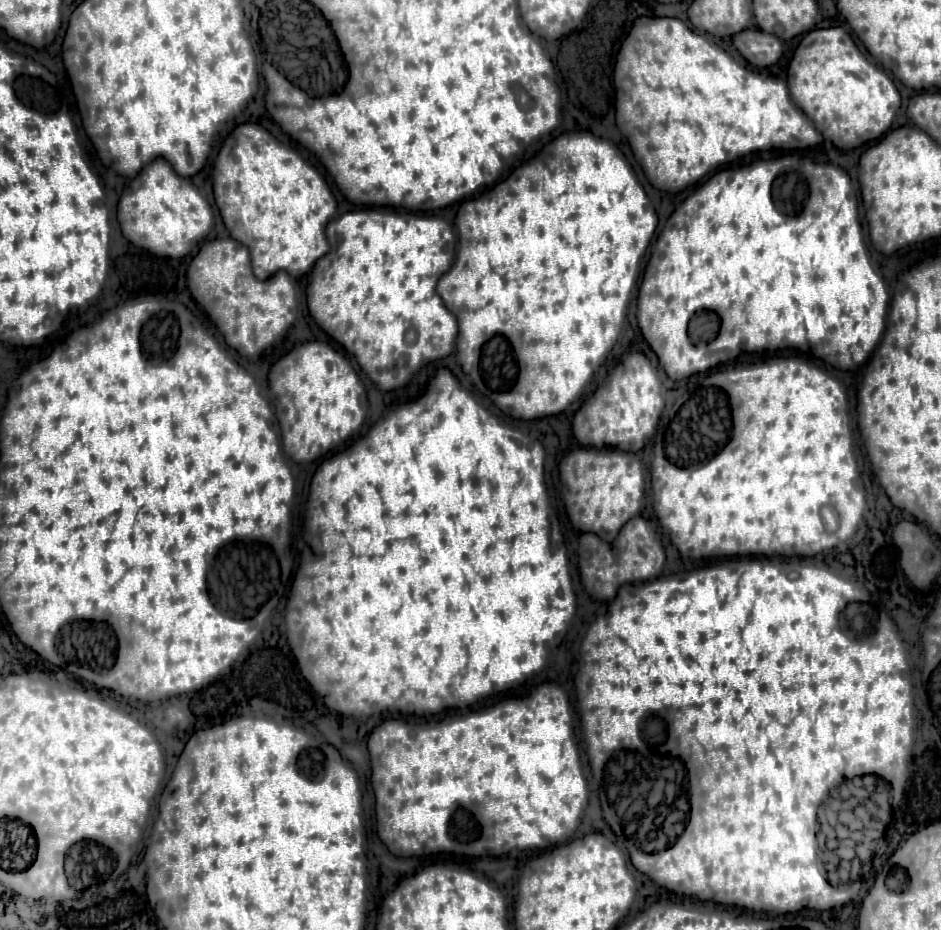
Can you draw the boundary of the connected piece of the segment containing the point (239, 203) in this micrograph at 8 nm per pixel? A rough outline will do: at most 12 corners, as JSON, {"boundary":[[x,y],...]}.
{"boundary":[[258,124],[212,168],[254,276],[302,278],[330,250],[336,200]]}

